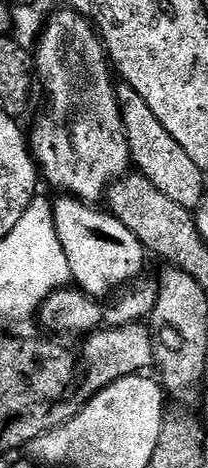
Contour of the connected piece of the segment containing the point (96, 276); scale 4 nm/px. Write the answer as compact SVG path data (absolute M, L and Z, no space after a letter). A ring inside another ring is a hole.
M63 195L60 198L59 202L57 200L54 202L53 219L57 227L57 239L61 239L61 247L65 251L65 259L69 259L72 282L87 296L96 299L103 299L106 293L114 294L130 286L138 278L135 276L142 271L143 257L145 258L145 250L137 235L133 235L133 231L129 231L129 227L125 227L125 223L121 223L109 211L104 211L102 208L99 210L99 207L80 201L78 197Z

